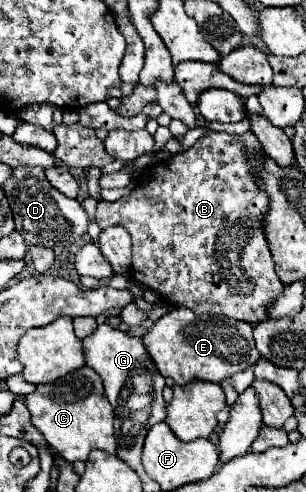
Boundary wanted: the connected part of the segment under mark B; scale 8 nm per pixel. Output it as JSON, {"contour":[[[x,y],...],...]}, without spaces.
{"contour":[[[209,131],[205,137],[201,137],[193,147],[189,147],[187,151],[179,153],[179,155],[171,155],[165,161],[153,163],[149,165],[141,177],[137,187],[127,195],[121,197],[119,201],[99,201],[97,205],[97,213],[95,213],[95,221],[101,229],[107,227],[115,227],[115,225],[123,225],[133,241],[133,263],[131,263],[131,277],[135,281],[139,281],[141,285],[145,285],[147,289],[153,289],[157,295],[161,295],[161,299],[165,299],[167,303],[175,305],[175,307],[187,307],[195,313],[209,313],[209,315],[225,315],[225,317],[233,317],[239,321],[247,321],[247,323],[259,323],[265,321],[265,305],[271,303],[273,299],[277,299],[283,293],[283,283],[279,281],[275,269],[273,269],[273,257],[269,251],[269,245],[265,241],[265,233],[263,233],[263,215],[267,211],[267,201],[269,197],[259,189],[259,185],[255,183],[255,177],[251,173],[251,165],[249,159],[243,155],[243,149],[261,149],[259,141],[255,139],[255,135],[245,133],[245,135],[229,135],[229,133],[213,133]]]}

